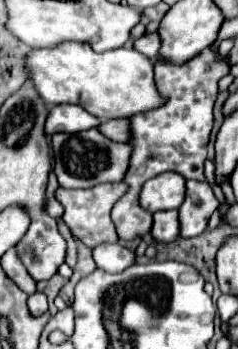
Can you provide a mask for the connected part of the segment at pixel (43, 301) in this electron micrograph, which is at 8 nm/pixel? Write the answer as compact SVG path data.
M39 291L35 295L31 295L27 303L29 303L29 311L31 311L33 317L39 317L39 315L43 315L47 311L47 297L43 293L39 293Z

